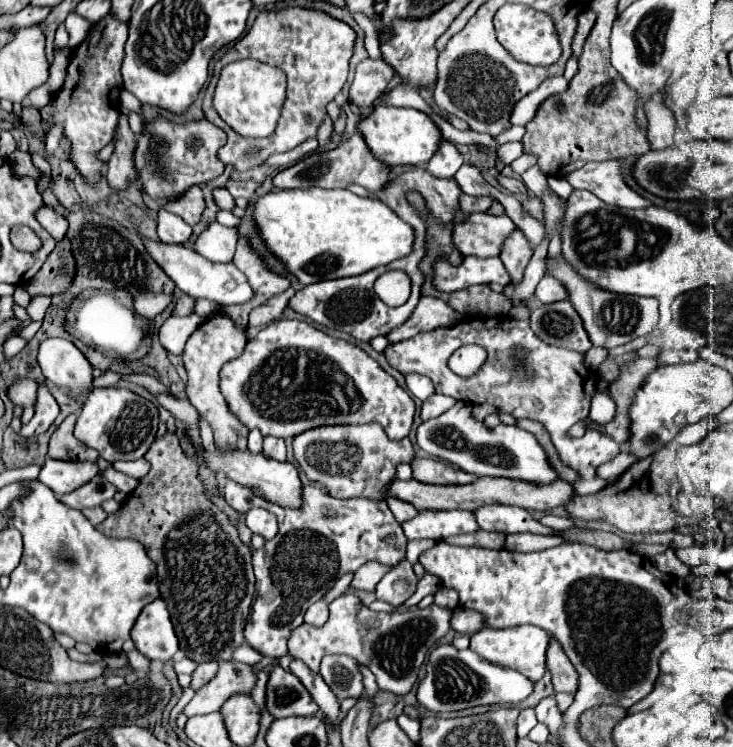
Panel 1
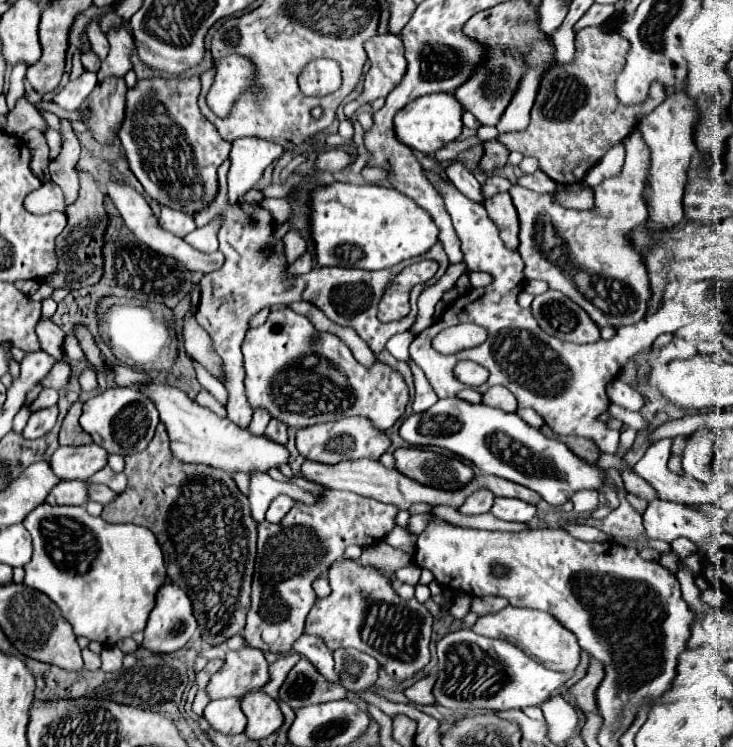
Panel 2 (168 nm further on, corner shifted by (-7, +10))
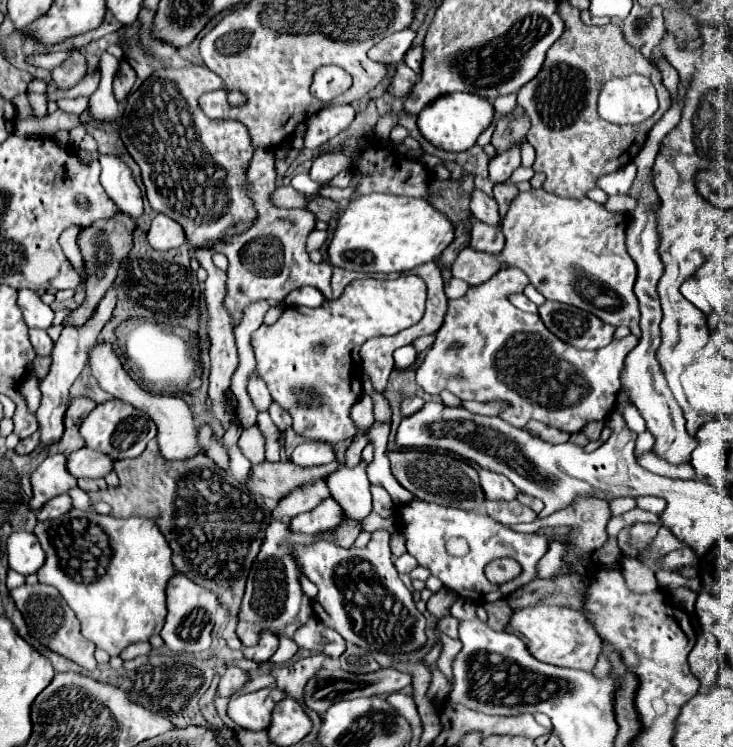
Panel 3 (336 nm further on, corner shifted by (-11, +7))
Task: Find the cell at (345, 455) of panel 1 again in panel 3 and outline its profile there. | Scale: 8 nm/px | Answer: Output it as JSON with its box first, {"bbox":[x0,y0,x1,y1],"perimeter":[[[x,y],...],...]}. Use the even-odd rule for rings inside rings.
{"bbox":[292,441,338,467],"perimeter":[[[304,441],[292,453],[292,461],[302,467],[326,465],[336,459],[338,459],[338,447],[332,443],[322,443],[322,441]]]}

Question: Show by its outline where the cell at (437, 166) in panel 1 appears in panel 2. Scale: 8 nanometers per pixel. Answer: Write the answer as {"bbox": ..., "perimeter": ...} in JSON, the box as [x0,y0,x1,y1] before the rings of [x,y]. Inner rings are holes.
{"bbox":[446,162,484,202],"perimeter":[[[454,162],[452,166],[446,168],[446,176],[448,180],[472,202],[482,202],[484,196],[482,196],[482,186],[478,184],[478,180],[472,176],[470,170],[464,168],[464,164],[460,162]]]}

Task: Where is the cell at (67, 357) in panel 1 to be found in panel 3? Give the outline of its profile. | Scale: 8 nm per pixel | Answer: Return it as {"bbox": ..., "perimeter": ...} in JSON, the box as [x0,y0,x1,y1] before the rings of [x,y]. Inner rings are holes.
{"bbox":[18,289,54,329],"perimeter":[[[20,289],[18,291],[18,307],[24,315],[24,321],[32,329],[48,329],[54,319],[54,311],[42,303],[42,299],[30,291],[30,289]]]}

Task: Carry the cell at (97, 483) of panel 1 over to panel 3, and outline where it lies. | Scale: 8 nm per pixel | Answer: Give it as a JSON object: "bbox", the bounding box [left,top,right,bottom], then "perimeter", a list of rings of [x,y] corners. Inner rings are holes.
{"bbox":[38,493,72,521],"perimeter":[[[68,493],[60,495],[60,497],[54,497],[52,501],[48,501],[40,513],[38,513],[38,519],[40,521],[46,521],[46,519],[54,519],[54,517],[60,517],[62,513],[68,513],[72,509],[72,499]]]}

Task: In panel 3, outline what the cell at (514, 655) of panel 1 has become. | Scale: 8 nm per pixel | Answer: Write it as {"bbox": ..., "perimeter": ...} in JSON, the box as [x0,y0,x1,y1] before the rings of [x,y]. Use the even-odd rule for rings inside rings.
{"bbox":[506,607,602,671],"perimeter":[[[526,607],[526,609],[516,609],[506,625],[506,633],[518,635],[528,651],[542,663],[558,665],[558,667],[572,667],[572,669],[582,669],[582,671],[592,671],[598,659],[598,653],[602,649],[602,641],[592,629],[592,625],[586,621],[580,611],[568,609],[568,607]]]}

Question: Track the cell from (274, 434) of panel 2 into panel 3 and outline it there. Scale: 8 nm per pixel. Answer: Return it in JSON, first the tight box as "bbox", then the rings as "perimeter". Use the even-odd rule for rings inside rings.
{"bbox":[268,403,292,433],"perimeter":[[[272,403],[272,405],[270,405],[270,409],[268,409],[268,413],[270,413],[270,419],[274,421],[274,425],[278,427],[278,431],[280,431],[280,433],[284,433],[288,427],[292,427],[292,419],[290,419],[288,411],[280,409],[280,405]]]}

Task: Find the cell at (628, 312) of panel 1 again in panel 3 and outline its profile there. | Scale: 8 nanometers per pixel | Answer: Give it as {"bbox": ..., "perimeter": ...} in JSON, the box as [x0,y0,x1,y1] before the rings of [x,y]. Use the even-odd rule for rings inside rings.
{"bbox":[452,189,640,335],"perimeter":[[[532,189],[528,193],[518,193],[506,213],[502,225],[506,235],[504,251],[494,257],[466,247],[456,257],[452,269],[456,277],[470,285],[478,285],[488,281],[500,269],[500,263],[520,267],[546,299],[574,305],[608,325],[628,327],[632,333],[640,335],[640,311],[634,295],[636,265],[626,251],[626,223],[626,215],[606,211],[590,199],[556,197],[544,189]],[[584,285],[596,293],[586,297]]]}

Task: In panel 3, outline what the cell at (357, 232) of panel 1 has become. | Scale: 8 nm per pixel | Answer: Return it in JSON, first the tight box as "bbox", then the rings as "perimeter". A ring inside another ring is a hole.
{"bbox":[328,193,452,273],"perimeter":[[[370,193],[352,199],[340,213],[328,259],[334,267],[360,273],[402,273],[436,259],[452,239],[452,223],[426,199]]]}

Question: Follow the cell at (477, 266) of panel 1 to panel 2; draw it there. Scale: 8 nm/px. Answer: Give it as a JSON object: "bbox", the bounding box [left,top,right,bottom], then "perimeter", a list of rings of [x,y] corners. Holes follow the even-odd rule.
{"bbox":[410,170,696,456],"perimeter":[[[424,170],[424,176],[444,200],[444,208],[452,218],[452,226],[456,230],[456,236],[460,238],[460,250],[468,268],[488,272],[492,276],[492,284],[484,286],[482,294],[474,302],[462,298],[450,304],[448,310],[440,316],[440,320],[420,332],[410,346],[410,358],[424,370],[436,396],[450,398],[456,396],[456,392],[460,392],[462,388],[466,388],[454,378],[452,368],[460,360],[474,360],[490,372],[490,378],[482,386],[478,386],[480,392],[486,392],[492,384],[502,384],[516,396],[518,408],[534,408],[554,434],[590,438],[602,452],[618,456],[620,430],[612,430],[604,420],[600,420],[600,416],[608,412],[610,404],[606,396],[606,386],[618,376],[620,366],[628,362],[632,354],[640,354],[640,350],[646,350],[660,334],[676,332],[678,328],[694,322],[696,314],[692,314],[682,302],[666,300],[662,308],[652,314],[652,318],[644,318],[632,326],[618,328],[612,340],[600,340],[596,344],[572,344],[546,334],[544,330],[540,330],[532,312],[520,308],[516,302],[524,284],[524,262],[514,250],[508,250],[504,246],[498,236],[498,228],[488,218],[484,206],[468,202],[468,198],[464,198],[452,182],[442,180],[436,172]],[[462,322],[486,326],[486,342],[452,356],[438,354],[432,348],[432,338],[446,326]]]}

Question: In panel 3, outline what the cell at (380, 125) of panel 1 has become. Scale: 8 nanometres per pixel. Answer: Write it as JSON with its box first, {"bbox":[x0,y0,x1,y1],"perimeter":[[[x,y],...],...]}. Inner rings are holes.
{"bbox":[418,93,494,151],"perimeter":[[[450,93],[426,105],[418,115],[418,131],[422,137],[438,149],[444,151],[466,151],[470,149],[478,135],[490,125],[494,119],[494,107],[488,99],[482,99],[472,93]]]}

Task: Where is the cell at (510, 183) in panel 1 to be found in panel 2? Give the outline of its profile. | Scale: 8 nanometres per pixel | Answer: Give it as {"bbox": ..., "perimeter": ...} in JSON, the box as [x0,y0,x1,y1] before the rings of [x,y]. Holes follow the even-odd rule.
{"bbox":[478,140,508,172],"perimeter":[[[490,140],[484,144],[484,154],[478,162],[478,168],[484,172],[496,172],[498,168],[506,166],[508,160],[508,148],[504,144],[500,144],[498,140]]]}

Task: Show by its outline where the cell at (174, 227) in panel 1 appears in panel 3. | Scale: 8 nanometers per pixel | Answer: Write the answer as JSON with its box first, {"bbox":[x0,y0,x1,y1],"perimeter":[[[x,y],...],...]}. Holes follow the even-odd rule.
{"bbox":[148,215,188,251],"perimeter":[[[156,215],[148,231],[148,243],[154,249],[166,251],[188,243],[188,239],[184,237],[184,229],[180,229],[180,223],[172,221],[168,215]]]}

